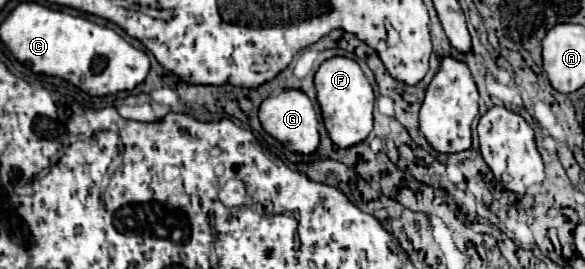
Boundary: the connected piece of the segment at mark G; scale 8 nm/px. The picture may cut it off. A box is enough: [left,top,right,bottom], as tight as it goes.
[258,89,320,153]

